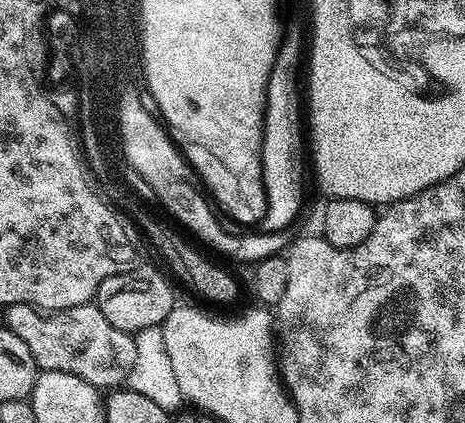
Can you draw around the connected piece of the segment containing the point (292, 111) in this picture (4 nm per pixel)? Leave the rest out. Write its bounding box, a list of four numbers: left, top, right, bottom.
[259,41,303,231]

